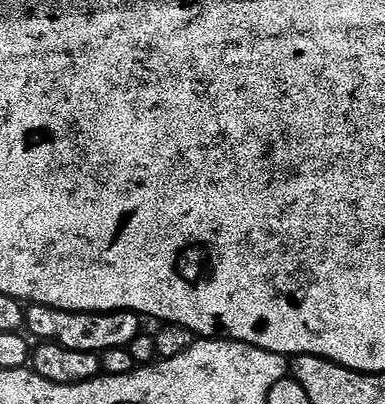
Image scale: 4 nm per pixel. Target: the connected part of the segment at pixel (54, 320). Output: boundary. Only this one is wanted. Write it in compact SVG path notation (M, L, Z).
M30 304L26 308L26 323L24 328L35 341L59 344L68 350L101 354L108 350L116 350L117 348L129 348L130 343L143 331L141 323L143 324L143 321L136 312L69 312L59 308L49 308L43 304Z

